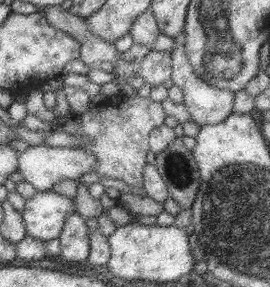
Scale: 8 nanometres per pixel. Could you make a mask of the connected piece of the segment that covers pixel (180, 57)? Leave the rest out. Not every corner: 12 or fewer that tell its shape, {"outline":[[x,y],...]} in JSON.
{"outline":[[184,32],[173,38],[169,79],[181,88],[189,119],[200,126],[223,121],[234,93],[194,74]]}

